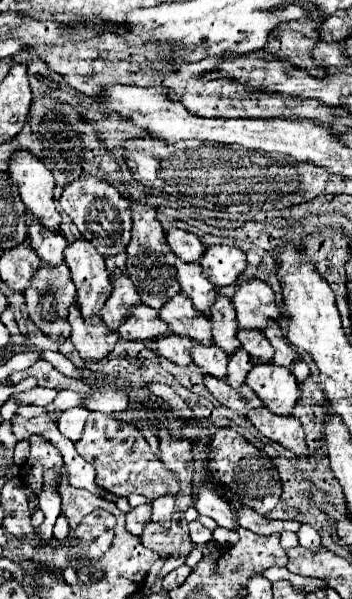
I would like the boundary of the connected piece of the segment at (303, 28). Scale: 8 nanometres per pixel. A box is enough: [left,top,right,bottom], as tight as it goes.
[266,20,326,78]

